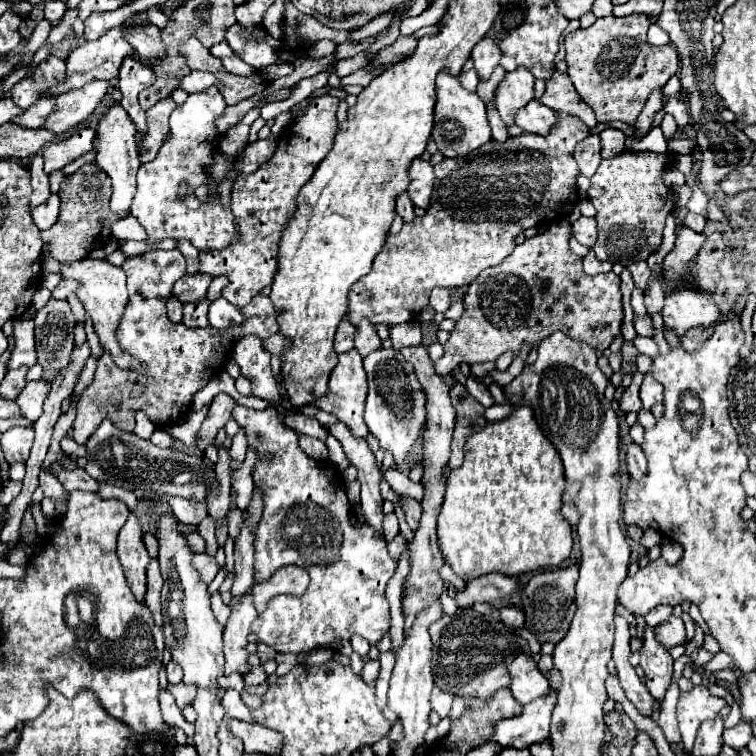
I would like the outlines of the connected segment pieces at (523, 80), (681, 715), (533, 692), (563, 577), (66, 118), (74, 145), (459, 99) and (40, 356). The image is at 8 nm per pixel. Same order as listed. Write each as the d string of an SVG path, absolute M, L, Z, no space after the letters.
M517 68L515 72L507 72L505 78L499 82L495 90L495 102L507 126L513 124L515 112L535 98L533 84L535 84L535 76L531 76L527 68Z
M695 686L691 692L681 694L677 704L677 720L679 720L683 748L687 752L691 752L693 748L701 722L711 720L711 716L717 716L723 706L725 700L711 696L707 686Z
M519 654L509 664L509 676L511 676L509 690L513 692L513 696L519 704L527 704L549 692L547 690L549 684L545 680L545 676L537 670L537 664L533 662L531 656Z
M579 564L551 570L547 576L535 574L523 590L523 612L525 612L525 628L537 636L537 640L557 644L569 630L569 622L575 614L575 582L577 582Z
M93 80L93 82L85 84L83 88L75 88L65 94L59 94L55 112L51 112L51 116L47 116L47 120L43 122L41 128L47 128L49 132L55 132L55 134L73 130L97 108L97 104L103 100L103 96L107 92L107 86L109 86L109 82Z
M79 128L69 138L59 140L59 142L43 148L45 172L51 174L55 170L61 170L69 162L73 162L73 160L81 158L83 154L91 152L93 150L93 138L95 138L93 128Z
M439 72L437 76L437 104L435 104L435 126L431 138L435 140L439 152L445 158L459 158L465 156L483 144L491 142L491 128L485 114L485 102L475 94L465 90L459 84L459 78L449 76L447 72Z
M49 300L45 308L35 314L35 350L37 364L43 368L41 380L53 382L55 376L67 368L71 350L75 346L73 330L75 316L67 300Z

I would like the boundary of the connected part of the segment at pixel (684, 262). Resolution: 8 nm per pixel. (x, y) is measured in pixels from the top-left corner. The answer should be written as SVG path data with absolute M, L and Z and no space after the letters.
M687 227L676 231L676 242L673 250L665 256L663 268L675 268L677 276L681 276L689 266L689 260L697 256L699 248L705 241L703 233L697 233Z

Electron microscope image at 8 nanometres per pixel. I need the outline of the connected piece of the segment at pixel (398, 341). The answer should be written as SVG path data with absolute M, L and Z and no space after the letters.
M407 322L407 324L397 324L397 326L389 328L389 338L391 338L395 350L401 350L401 348L413 346L413 344L421 344L419 322Z

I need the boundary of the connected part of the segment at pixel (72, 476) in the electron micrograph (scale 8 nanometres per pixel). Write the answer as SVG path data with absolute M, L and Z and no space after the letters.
M75 468L75 470L63 470L59 474L55 474L55 478L63 484L63 488L67 492L73 490L83 490L83 492L97 492L99 490L99 482L93 480L83 468Z

